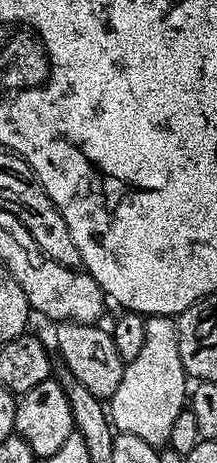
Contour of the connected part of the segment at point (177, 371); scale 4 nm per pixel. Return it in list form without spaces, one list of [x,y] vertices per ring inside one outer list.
[[[150,316],[145,325],[147,339],[143,350],[126,363],[119,387],[107,401],[107,415],[117,432],[135,434],[135,438],[143,438],[143,442],[161,446],[168,441],[175,418],[187,408],[187,377],[183,358],[179,358],[176,319]]]

